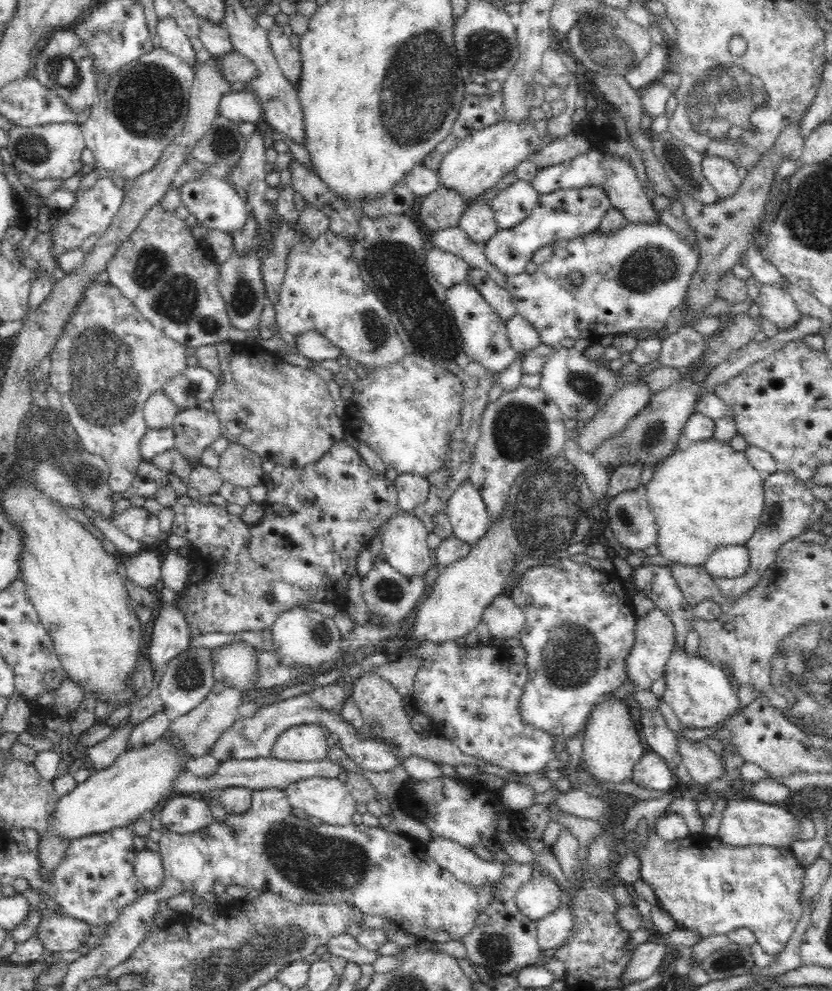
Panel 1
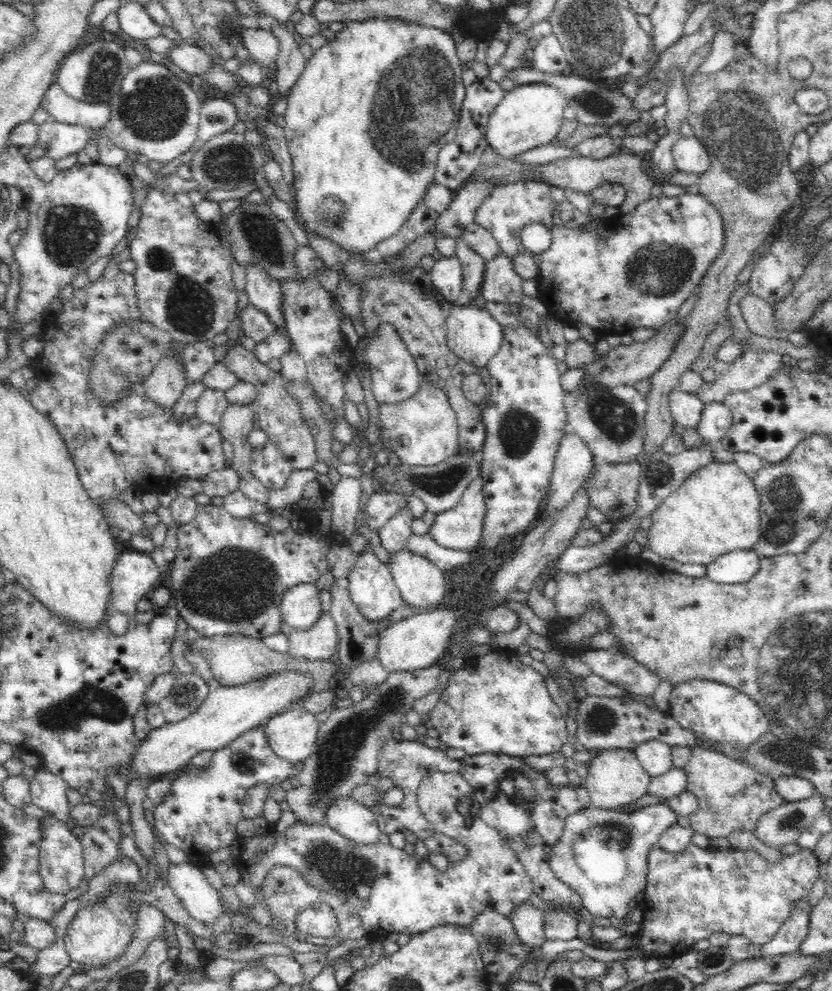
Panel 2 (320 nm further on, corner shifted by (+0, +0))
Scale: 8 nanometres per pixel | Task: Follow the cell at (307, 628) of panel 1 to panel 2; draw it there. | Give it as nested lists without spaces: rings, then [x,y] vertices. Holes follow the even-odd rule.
[[[300,582],[286,590],[280,602],[281,618],[291,628],[306,630],[322,614],[320,591],[314,583]]]

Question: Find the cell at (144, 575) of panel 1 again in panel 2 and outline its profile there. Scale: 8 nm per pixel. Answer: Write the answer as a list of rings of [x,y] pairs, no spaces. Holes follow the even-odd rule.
[[[124,552],[119,554],[109,573],[109,606],[128,618],[134,617],[137,602],[159,585],[161,573],[148,553]]]

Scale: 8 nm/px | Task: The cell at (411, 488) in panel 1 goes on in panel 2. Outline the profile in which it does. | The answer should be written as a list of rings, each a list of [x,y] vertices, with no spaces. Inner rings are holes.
[[[402,509],[398,514],[388,519],[388,522],[379,530],[381,546],[390,556],[396,556],[402,552],[408,542],[408,537],[413,533],[410,525],[414,520],[410,509]]]

